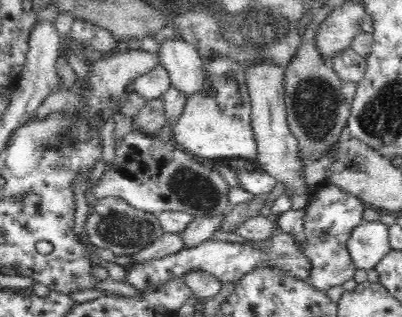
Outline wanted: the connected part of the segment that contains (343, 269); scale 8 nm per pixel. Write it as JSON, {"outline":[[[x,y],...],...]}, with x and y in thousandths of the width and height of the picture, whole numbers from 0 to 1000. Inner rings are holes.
{"outline":[[[808,571],[779,593],[774,603],[771,634],[761,650],[761,681],[756,685],[756,744],[761,754],[751,763],[751,798],[756,814],[769,826],[769,880],[776,896],[801,915],[821,909],[821,902],[851,899],[866,883],[876,883],[881,871],[881,836],[873,830],[861,760],[876,722],[900,697],[900,669],[913,650],[898,644],[891,625],[863,615],[858,606],[843,603],[826,587],[816,587]]]}

